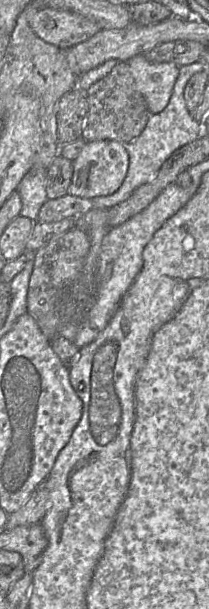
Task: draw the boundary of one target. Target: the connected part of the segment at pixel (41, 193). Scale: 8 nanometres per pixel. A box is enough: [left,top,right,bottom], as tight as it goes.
[17,167,48,221]

